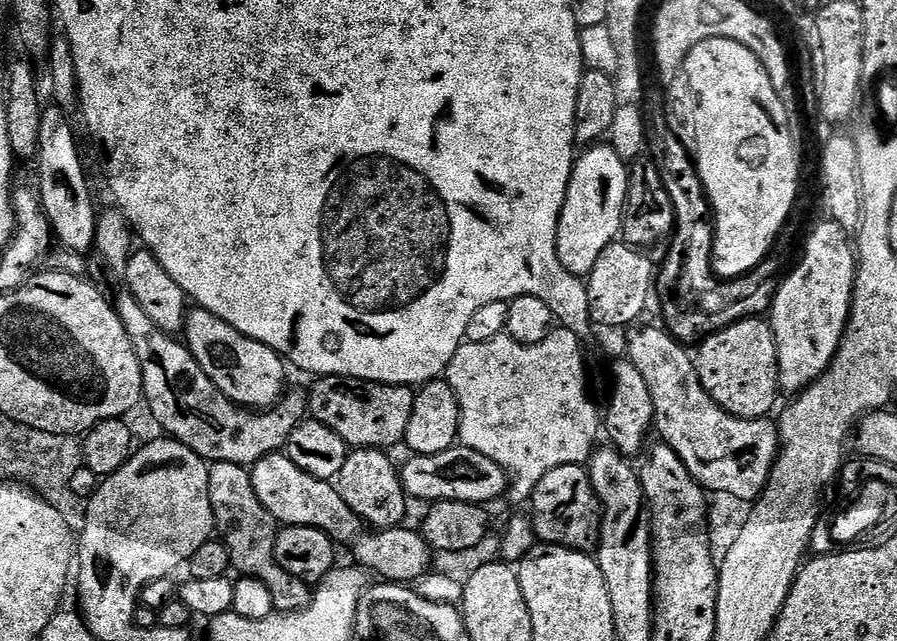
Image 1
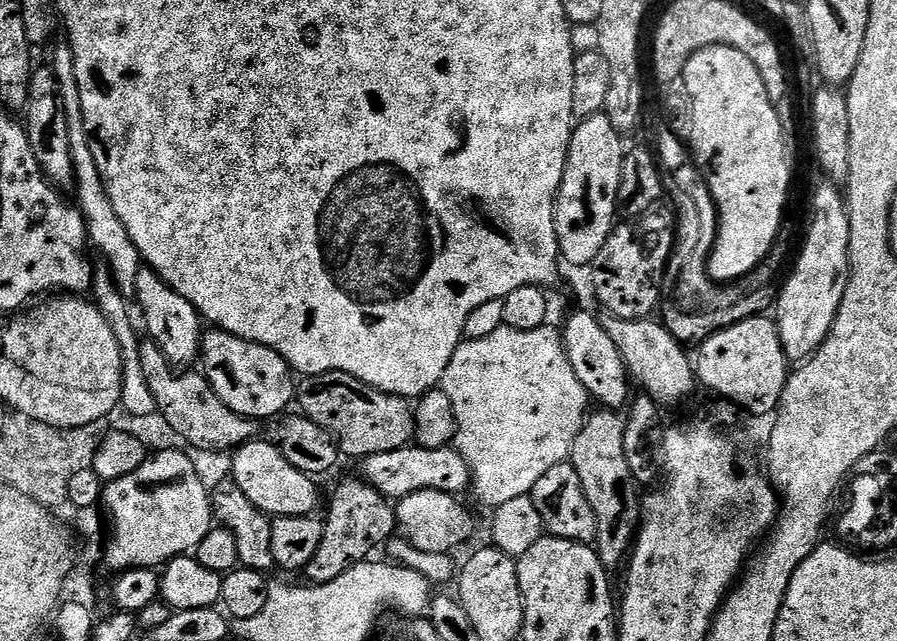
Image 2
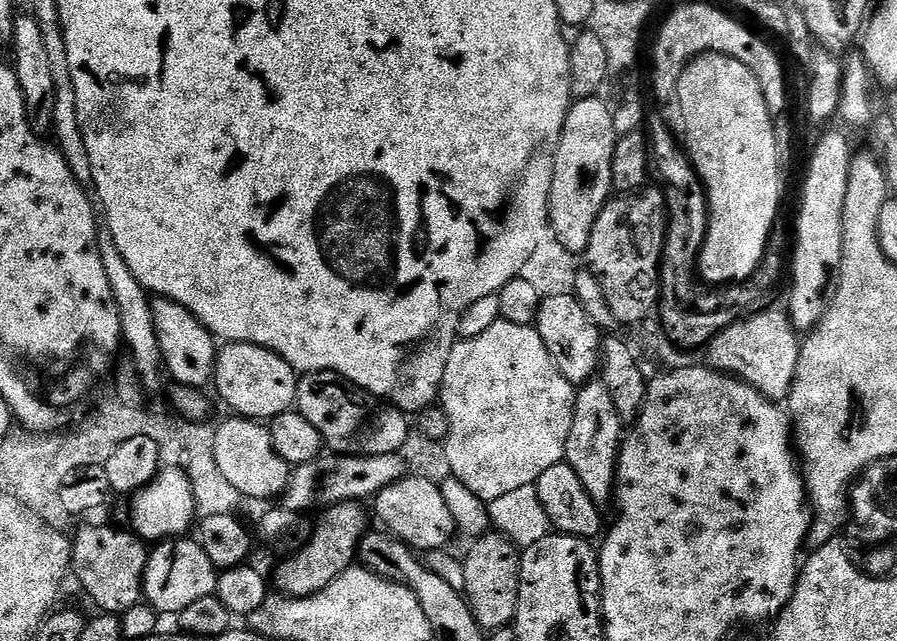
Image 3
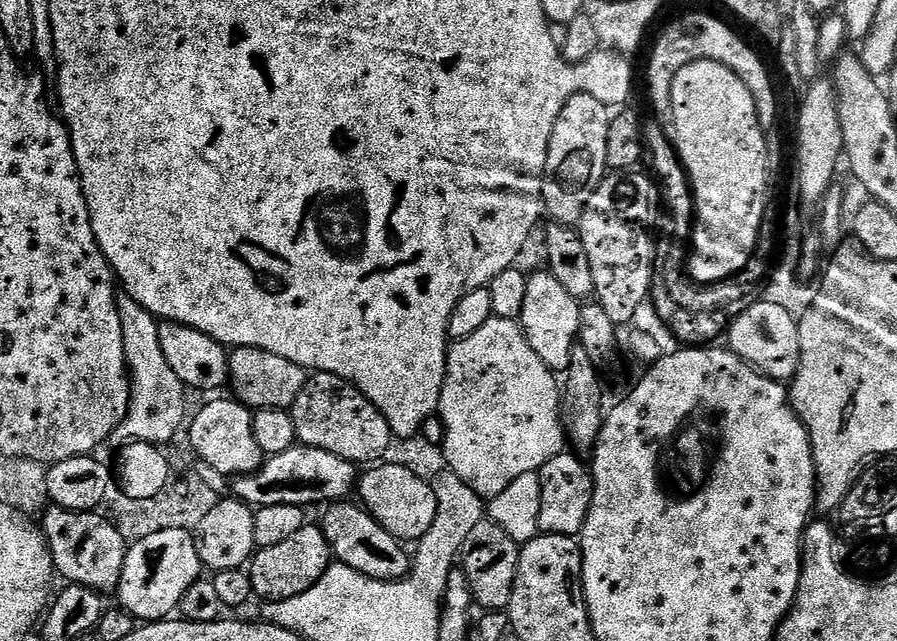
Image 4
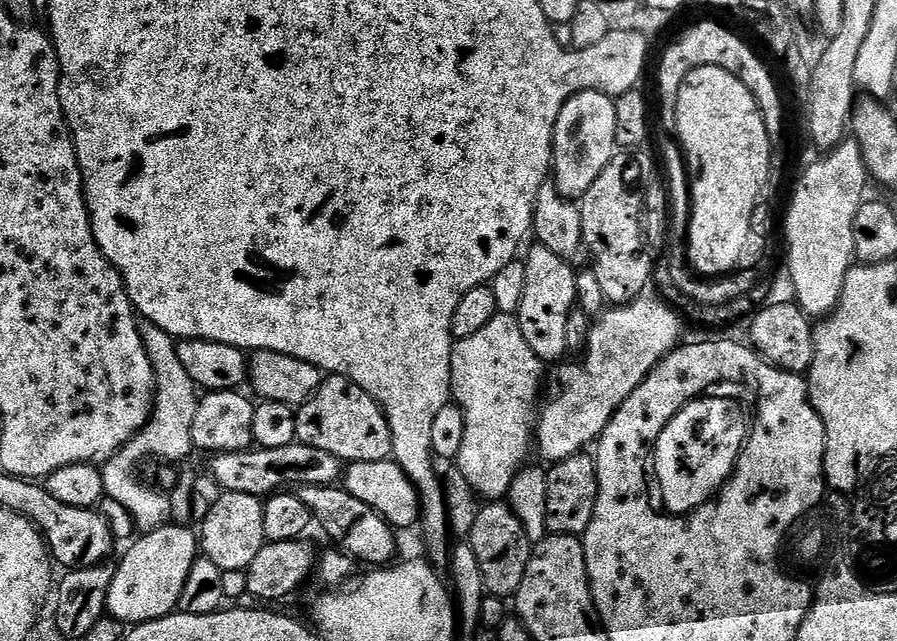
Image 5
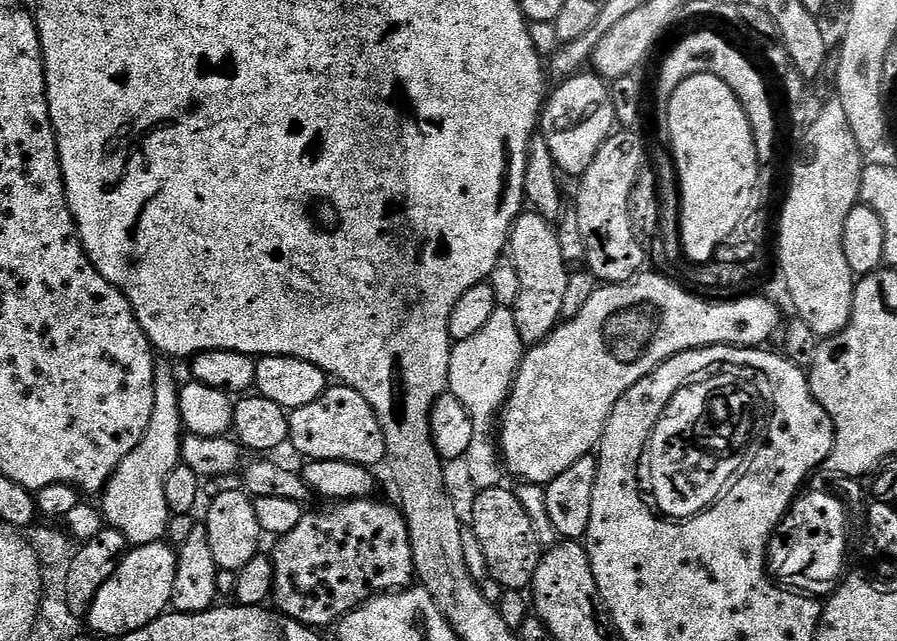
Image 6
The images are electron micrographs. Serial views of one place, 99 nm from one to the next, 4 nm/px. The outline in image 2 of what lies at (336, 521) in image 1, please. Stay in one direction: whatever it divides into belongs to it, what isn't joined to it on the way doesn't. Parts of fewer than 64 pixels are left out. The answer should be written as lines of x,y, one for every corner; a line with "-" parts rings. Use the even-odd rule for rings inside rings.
253,438
241,448
235,449
232,456
231,479
240,487
242,494
254,502
254,506
265,516
275,518
279,516
312,516
316,511
316,503
320,500
320,492
316,489
317,481
306,473
298,471
290,461
280,452
275,443
267,444
261,438

